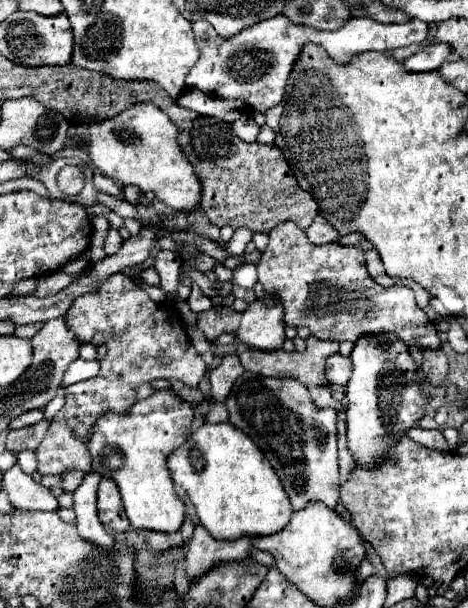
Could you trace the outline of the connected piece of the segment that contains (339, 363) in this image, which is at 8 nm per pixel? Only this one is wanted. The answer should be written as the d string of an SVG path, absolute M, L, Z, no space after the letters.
M339 353L331 355L329 361L327 361L327 367L325 367L325 377L331 385L341 385L345 387L349 383L349 377L351 377L351 359L349 357L343 357Z

